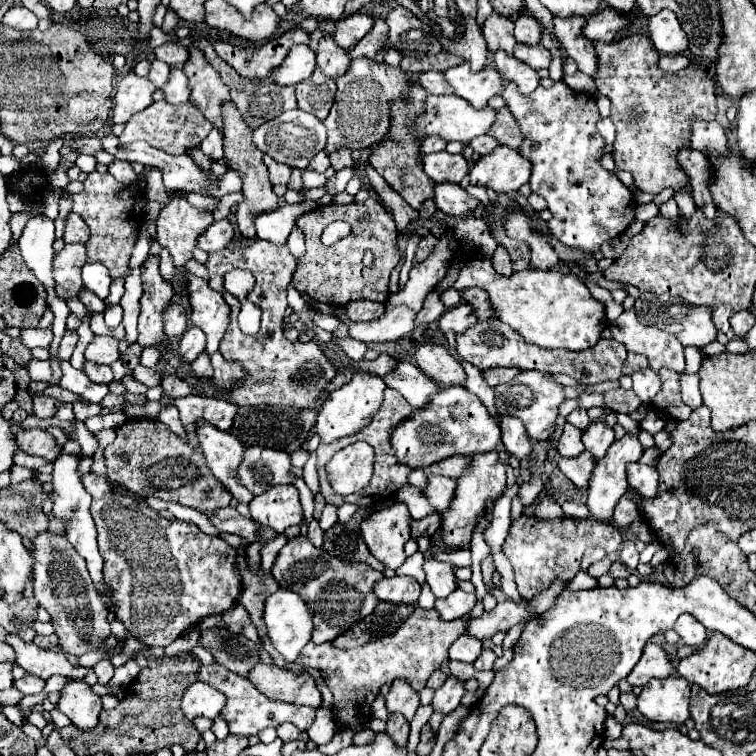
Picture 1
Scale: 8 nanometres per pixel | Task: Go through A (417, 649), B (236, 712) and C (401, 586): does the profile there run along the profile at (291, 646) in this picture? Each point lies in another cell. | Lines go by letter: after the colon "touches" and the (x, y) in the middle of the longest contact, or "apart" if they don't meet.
A: touches (302, 649)
B: apart
C: apart

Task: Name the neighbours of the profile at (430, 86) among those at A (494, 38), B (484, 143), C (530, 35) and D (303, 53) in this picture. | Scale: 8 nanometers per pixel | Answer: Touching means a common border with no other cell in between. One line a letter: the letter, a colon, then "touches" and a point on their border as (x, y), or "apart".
A: apart
B: apart
C: apart
D: apart

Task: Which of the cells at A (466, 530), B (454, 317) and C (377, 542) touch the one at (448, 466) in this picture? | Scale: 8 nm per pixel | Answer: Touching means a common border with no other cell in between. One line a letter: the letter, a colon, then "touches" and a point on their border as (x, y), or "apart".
A: touches (465, 470)
B: apart
C: apart

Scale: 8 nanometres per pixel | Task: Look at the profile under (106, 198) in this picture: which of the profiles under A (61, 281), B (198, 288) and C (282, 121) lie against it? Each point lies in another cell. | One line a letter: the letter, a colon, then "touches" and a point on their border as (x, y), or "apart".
A: touches (85, 252)
B: apart
C: apart

